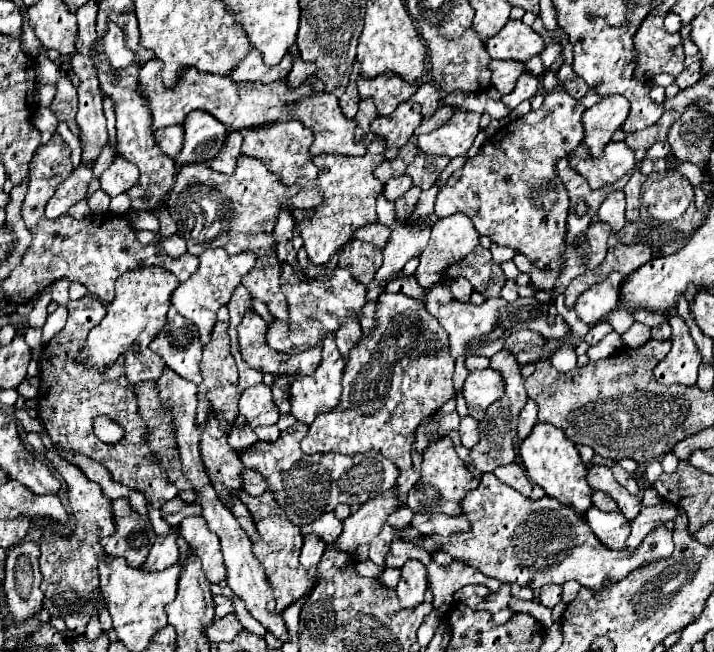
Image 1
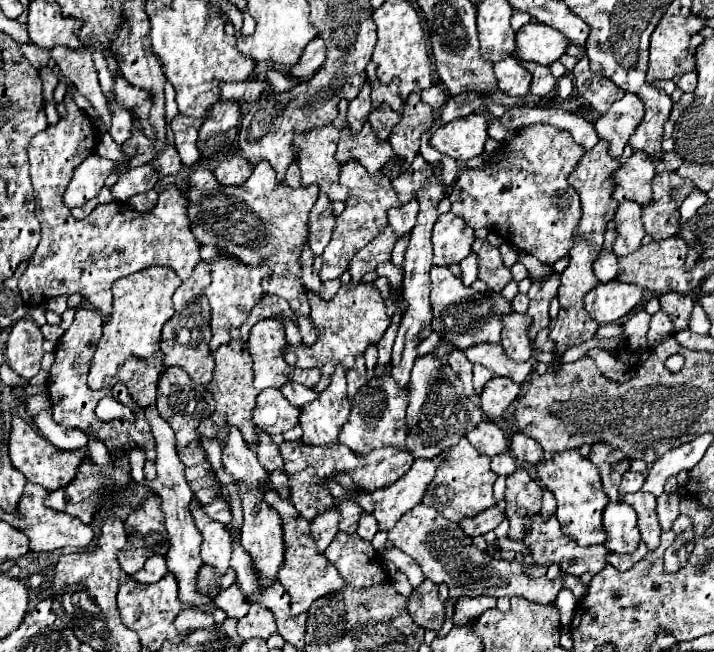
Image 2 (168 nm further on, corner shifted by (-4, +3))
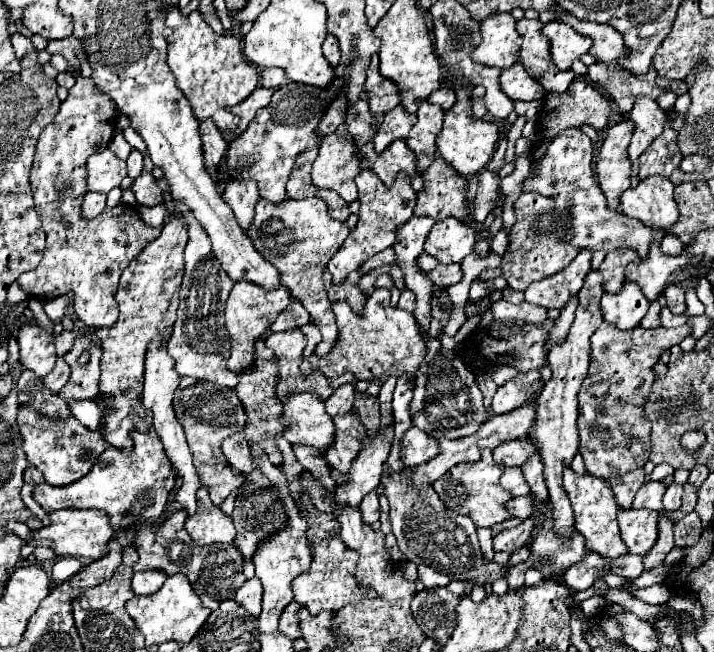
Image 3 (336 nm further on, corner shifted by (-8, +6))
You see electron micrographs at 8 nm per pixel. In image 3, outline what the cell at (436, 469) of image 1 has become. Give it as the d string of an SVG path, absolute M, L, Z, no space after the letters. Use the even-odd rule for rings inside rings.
M484 450L482 452L482 460L472 462L472 464L458 464L452 470L448 470L448 474L444 478L434 482L434 490L438 492L440 500L450 510L454 510L458 514L464 514L464 516L470 516L476 526L492 528L494 524L500 524L500 522L510 518L510 514L508 514L504 504L512 496L500 486L502 472L504 472L504 466L494 462L490 450Z

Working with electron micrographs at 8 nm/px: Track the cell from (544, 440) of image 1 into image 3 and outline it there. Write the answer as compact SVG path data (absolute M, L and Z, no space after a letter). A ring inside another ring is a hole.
M566 468L564 470L564 490L566 490L572 510L574 510L576 530L586 538L586 548L590 552L596 552L604 558L618 558L624 552L628 552L626 544L620 538L620 530L618 530L618 522L616 522L616 516L622 508L616 504L614 494L606 480L590 476L590 474L578 476L574 470Z

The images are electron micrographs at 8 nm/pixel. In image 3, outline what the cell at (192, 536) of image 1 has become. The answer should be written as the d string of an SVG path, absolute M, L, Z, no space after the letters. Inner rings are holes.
M202 486L198 490L198 510L196 514L186 518L186 530L192 536L192 540L200 546L212 544L212 542L226 542L232 544L236 536L236 528L232 524L232 518L226 516L212 500L208 498L208 488Z

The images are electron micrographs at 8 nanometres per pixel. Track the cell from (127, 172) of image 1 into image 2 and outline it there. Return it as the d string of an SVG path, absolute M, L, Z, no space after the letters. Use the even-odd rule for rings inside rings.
M150 165L134 167L118 177L118 181L110 187L116 201L128 201L136 193L150 191L158 181L158 173Z

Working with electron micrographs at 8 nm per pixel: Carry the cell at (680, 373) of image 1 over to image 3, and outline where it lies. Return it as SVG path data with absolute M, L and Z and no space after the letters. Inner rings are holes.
M670 284L666 290L664 290L664 296L668 300L668 308L672 314L684 314L686 312L686 304L684 304L684 288L676 286L676 284Z

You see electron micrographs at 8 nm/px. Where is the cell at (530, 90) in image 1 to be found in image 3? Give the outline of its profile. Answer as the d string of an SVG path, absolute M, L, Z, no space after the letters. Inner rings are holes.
M522 18L520 22L516 22L516 30L524 38L520 64L532 78L536 78L544 86L546 92L564 92L568 90L576 74L570 70L556 70L556 64L552 62L552 54L548 50L548 38L540 34L540 28L544 28L540 20Z

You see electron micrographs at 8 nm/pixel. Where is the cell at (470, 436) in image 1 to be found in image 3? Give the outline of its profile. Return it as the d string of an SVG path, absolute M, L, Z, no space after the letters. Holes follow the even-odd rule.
M528 438L524 440L512 440L512 442L506 442L504 446L498 446L494 452L494 460L500 462L502 466L524 466L524 462L532 456L532 454L538 454L536 450L536 444Z

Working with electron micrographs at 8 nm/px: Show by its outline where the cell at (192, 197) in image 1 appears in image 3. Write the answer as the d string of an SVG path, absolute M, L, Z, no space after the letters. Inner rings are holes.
M288 198L280 204L258 200L256 216L248 230L248 238L252 240L254 248L282 272L282 284L290 290L292 298L296 298L308 310L314 324L320 328L322 342L316 346L316 356L328 354L338 338L338 326L332 314L332 302L328 300L328 292L322 282L322 274L326 272L332 254L336 254L348 234L350 228L346 222L332 218L322 198Z

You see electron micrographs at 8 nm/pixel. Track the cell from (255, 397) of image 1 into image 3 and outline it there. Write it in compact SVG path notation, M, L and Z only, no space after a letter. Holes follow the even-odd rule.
M304 392L288 396L280 422L288 426L282 436L290 444L308 444L320 450L332 446L332 434L336 434L332 430L332 416L326 414L324 402L316 394Z

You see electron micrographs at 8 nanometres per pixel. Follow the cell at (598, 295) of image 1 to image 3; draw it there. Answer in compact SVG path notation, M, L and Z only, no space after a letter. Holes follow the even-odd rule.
M624 282L622 292L602 296L604 320L618 330L634 330L648 312L650 302L644 298L636 282Z

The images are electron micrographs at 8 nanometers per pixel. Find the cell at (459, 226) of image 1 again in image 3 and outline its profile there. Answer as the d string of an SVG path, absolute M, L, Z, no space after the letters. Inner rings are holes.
M446 218L436 222L430 230L424 242L424 252L434 256L440 264L452 264L462 262L474 250L474 244L476 234L468 224L456 218Z

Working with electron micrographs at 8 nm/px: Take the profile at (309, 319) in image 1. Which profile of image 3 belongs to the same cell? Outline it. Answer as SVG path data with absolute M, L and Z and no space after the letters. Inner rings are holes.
M378 288L372 292L362 316L354 314L346 302L334 302L332 308L340 330L338 342L326 358L310 356L308 360L304 360L304 368L308 368L308 372L320 370L326 378L338 378L350 372L356 380L368 380L378 384L384 384L390 376L406 376L410 384L414 382L416 370L424 360L424 340L420 336L414 314L400 308L390 308L388 288Z

